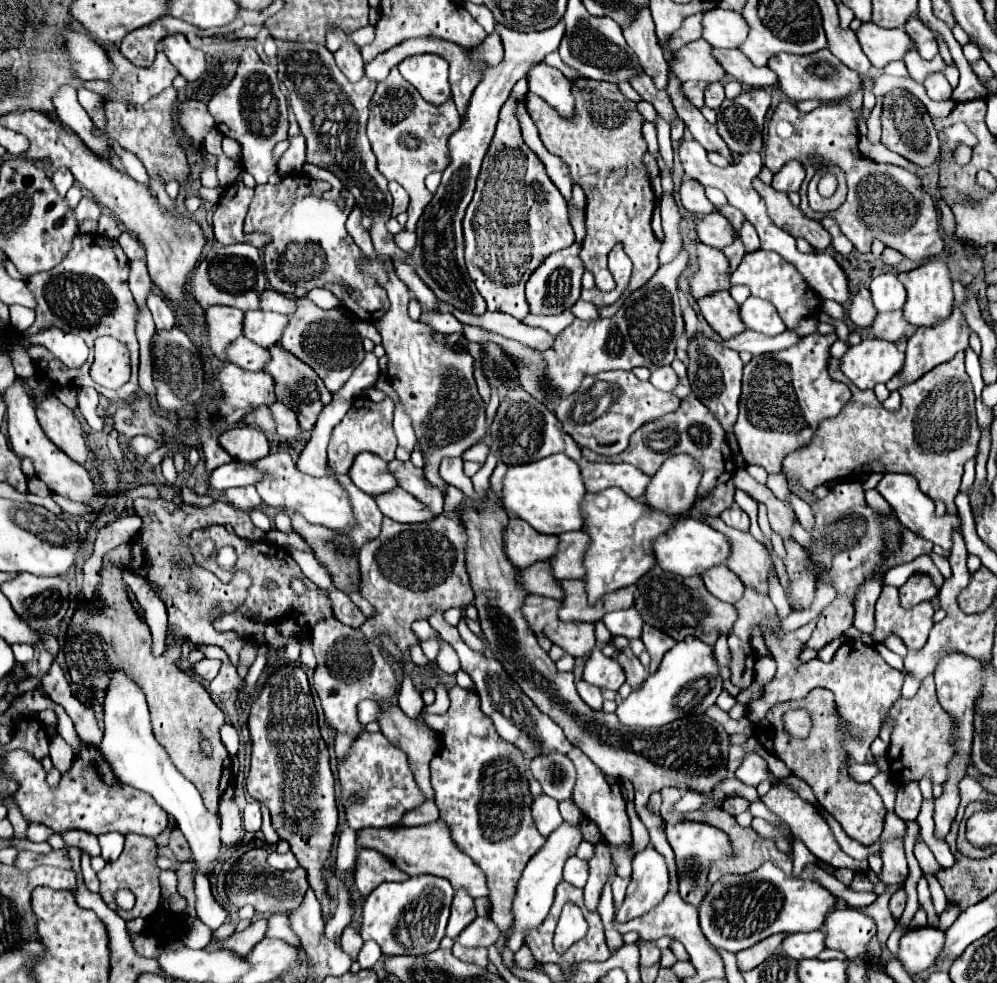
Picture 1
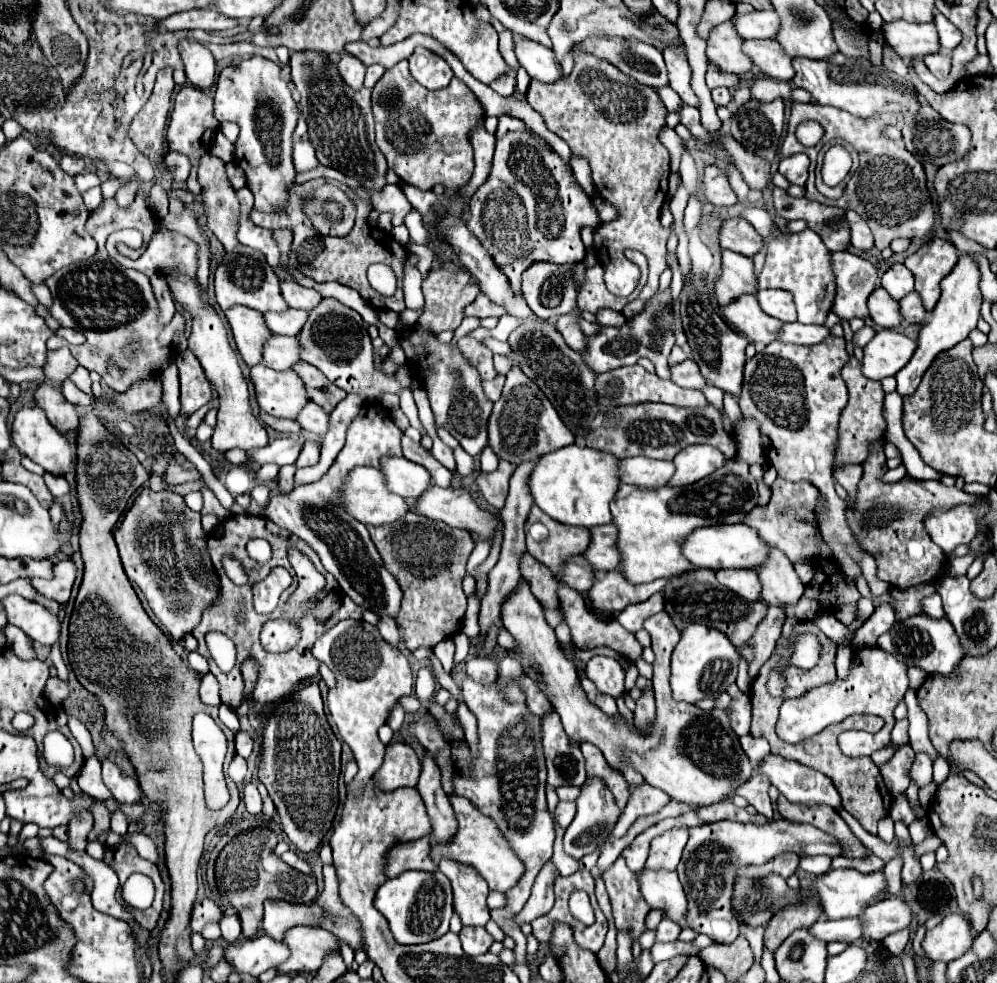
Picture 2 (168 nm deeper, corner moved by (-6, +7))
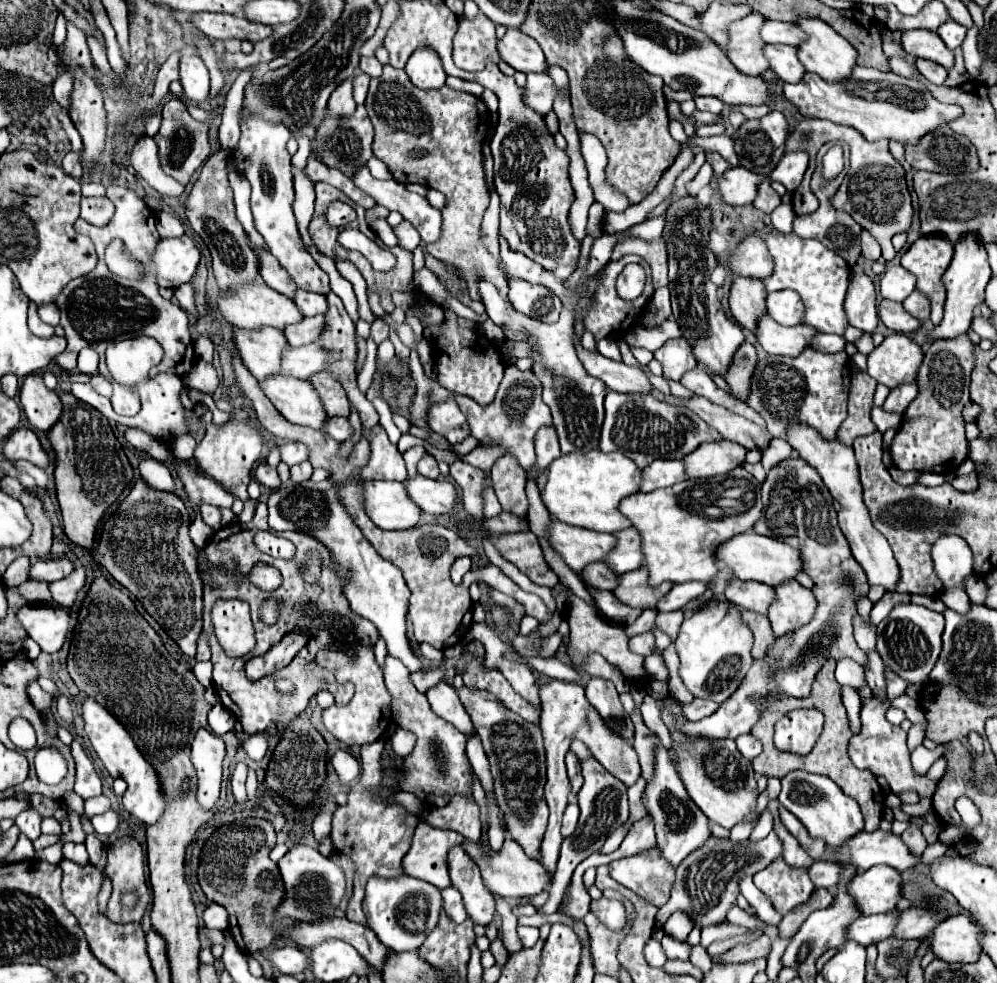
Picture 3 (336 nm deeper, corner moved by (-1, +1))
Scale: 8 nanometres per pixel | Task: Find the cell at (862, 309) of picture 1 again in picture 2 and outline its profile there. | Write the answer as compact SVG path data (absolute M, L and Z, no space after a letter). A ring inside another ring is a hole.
M882 286L870 294L868 308L872 320L882 328L898 328L902 324L900 304Z

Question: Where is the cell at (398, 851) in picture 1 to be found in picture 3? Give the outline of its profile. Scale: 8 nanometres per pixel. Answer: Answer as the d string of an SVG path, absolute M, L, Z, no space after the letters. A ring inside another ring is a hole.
M465 840L463 842L463 850L469 854L471 860L475 860L475 864L479 866L481 870L481 878L483 878L483 884L497 896L501 898L523 898L523 896L533 896L533 894L539 894L543 890L549 888L551 884L551 876L547 876L547 870L539 864L539 860L531 860L525 856L523 848L519 844L515 844L515 840L505 840L501 850L491 850L489 844L485 842L471 842L471 840Z

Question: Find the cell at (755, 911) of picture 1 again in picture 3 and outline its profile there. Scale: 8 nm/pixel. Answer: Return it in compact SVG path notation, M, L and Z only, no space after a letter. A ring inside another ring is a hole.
M875 866L857 872L847 892L863 916L891 912L901 898L901 874L891 866Z

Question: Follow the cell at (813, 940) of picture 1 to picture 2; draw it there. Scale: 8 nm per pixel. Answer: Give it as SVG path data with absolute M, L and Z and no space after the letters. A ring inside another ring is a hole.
M820 918L810 928L812 928L812 934L824 942L838 940L838 942L852 944L860 940L864 934L862 922L858 918L842 918L842 920L822 920Z

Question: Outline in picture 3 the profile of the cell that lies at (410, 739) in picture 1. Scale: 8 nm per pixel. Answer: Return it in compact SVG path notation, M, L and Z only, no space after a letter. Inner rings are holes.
M453 846L447 856L447 868L451 886L455 886L463 896L467 916L473 920L473 924L487 926L493 920L495 898L483 886L477 864L463 852L461 846Z

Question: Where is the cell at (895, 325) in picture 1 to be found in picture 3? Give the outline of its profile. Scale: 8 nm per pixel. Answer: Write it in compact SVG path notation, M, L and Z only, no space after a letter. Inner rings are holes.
M913 292L909 294L909 298L903 302L903 308L917 320L927 320L929 318L929 304L927 304L927 296L923 296L921 292Z

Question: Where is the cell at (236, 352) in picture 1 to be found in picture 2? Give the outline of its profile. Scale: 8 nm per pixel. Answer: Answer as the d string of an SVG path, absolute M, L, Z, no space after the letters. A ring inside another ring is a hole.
M272 336L264 348L264 366L272 370L290 370L300 362L300 340L292 336Z

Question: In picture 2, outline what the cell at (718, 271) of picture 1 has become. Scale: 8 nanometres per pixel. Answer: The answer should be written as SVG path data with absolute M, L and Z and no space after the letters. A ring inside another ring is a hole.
M722 252L722 274L716 282L716 298L718 304L728 304L740 298L740 294L756 294L758 280L754 274L752 258L744 258L740 254Z

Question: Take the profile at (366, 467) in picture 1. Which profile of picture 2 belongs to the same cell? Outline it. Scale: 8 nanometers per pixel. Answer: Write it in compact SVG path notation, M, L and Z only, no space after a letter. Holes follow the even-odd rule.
M382 458L382 474L386 476L390 492L404 498L418 498L432 486L428 470L420 464L412 464L406 458Z

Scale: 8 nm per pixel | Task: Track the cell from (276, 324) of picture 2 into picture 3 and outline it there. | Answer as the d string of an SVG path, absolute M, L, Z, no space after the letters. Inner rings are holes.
M305 316L301 322L283 328L285 340L291 346L303 346L315 342L319 338L319 332L323 332L323 316L311 316L311 318Z

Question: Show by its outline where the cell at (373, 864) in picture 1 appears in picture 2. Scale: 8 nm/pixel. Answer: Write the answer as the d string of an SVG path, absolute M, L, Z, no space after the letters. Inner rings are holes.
M430 834L424 838L418 838L414 842L404 842L394 846L386 854L386 874L388 878L394 878L406 870L424 870L434 872L438 864L430 858L428 850L432 848Z

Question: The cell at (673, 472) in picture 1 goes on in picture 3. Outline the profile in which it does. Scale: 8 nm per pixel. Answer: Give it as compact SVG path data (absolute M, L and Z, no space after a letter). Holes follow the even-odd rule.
M721 440L719 444L703 444L703 448L697 448L691 456L683 458L685 474L687 478L719 476L743 464L745 454L745 448L729 440Z

